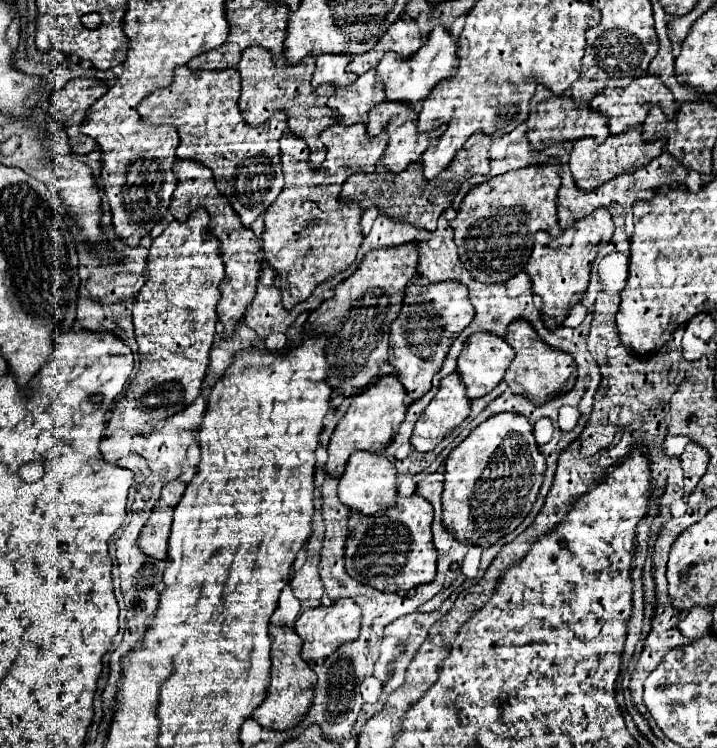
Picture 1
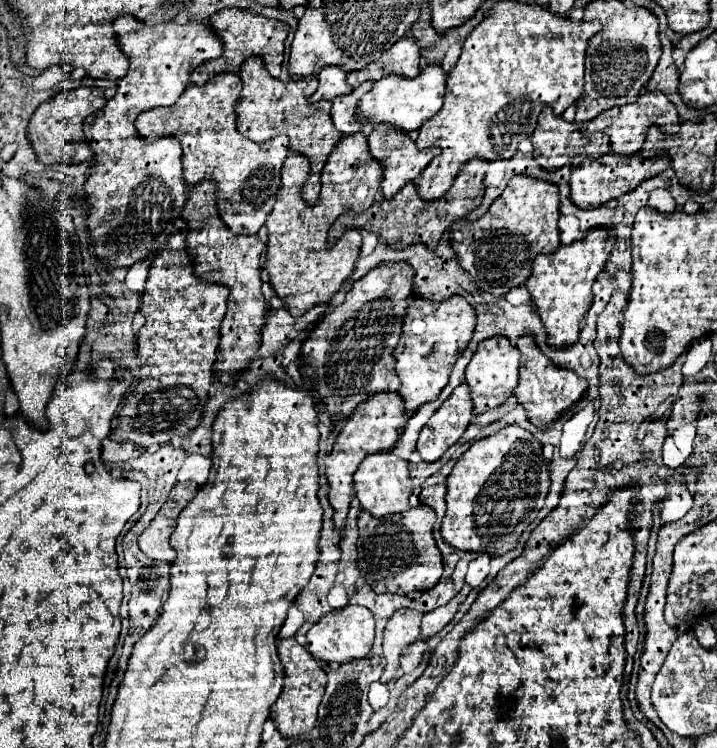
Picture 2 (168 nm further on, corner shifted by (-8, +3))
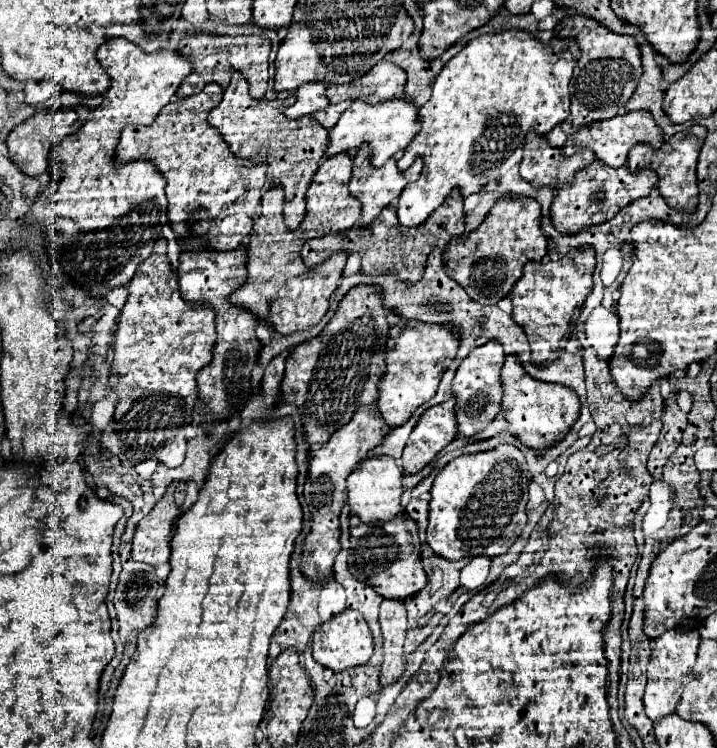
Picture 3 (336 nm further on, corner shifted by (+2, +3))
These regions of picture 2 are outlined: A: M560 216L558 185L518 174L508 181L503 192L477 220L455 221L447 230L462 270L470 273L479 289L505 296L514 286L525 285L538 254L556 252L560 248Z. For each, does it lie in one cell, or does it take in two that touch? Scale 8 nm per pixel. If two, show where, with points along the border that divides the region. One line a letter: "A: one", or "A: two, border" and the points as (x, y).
A: one

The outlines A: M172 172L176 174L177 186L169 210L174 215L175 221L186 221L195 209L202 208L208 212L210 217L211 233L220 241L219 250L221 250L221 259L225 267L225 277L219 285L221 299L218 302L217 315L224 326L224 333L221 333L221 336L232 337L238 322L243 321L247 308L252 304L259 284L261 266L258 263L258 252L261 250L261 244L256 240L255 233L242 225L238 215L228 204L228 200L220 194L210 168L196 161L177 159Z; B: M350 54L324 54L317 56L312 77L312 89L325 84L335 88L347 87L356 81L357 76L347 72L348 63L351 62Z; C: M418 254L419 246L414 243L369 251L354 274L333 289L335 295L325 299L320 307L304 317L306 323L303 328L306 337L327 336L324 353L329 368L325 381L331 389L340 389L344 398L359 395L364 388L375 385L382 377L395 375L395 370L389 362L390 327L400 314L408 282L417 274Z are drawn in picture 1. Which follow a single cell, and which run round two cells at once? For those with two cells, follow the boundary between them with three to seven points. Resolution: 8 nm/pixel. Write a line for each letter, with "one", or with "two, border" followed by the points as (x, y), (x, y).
A: one
B: one
C: one

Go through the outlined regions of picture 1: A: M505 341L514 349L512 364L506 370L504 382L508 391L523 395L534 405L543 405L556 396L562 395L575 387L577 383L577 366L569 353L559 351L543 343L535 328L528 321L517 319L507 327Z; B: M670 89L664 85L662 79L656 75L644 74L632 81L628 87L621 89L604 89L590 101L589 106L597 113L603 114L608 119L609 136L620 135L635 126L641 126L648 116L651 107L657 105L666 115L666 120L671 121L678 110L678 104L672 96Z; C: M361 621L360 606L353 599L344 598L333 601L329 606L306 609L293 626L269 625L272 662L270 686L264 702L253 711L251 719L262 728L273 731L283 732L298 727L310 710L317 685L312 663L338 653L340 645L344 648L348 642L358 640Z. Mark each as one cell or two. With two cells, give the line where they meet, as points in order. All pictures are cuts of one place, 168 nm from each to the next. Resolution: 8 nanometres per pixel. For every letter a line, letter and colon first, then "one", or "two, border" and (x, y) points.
A: one
B: one
C: two, border (293, 626), (293, 630), (302, 642), (300, 655), (311, 664)

